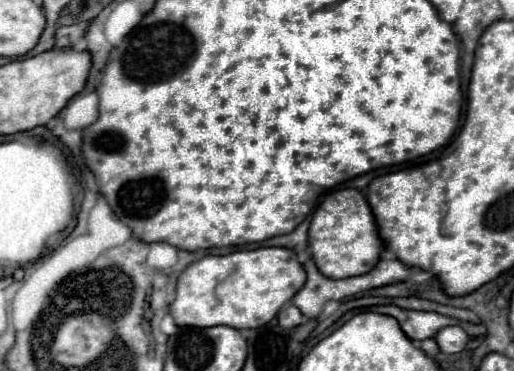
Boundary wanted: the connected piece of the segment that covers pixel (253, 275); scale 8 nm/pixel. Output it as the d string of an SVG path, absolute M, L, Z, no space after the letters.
M260 247L230 255L206 255L200 261L190 263L180 273L176 295L170 303L170 315L178 327L262 327L274 319L278 309L298 293L304 281L306 271L302 271L296 253L290 249Z

